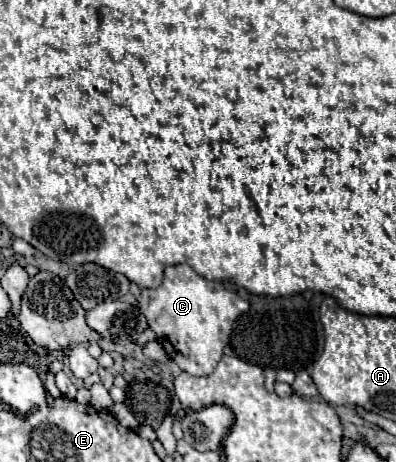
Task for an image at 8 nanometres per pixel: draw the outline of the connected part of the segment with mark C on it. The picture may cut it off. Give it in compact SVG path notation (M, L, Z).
M188 264L168 266L158 288L144 288L140 292L138 306L170 358L192 376L212 374L222 358L222 350L230 342L236 318L248 310L248 302L236 292L226 290L220 282L206 280Z

